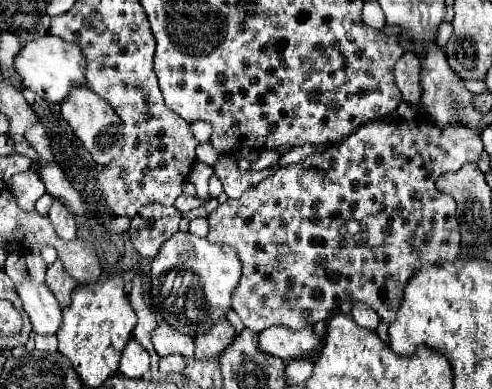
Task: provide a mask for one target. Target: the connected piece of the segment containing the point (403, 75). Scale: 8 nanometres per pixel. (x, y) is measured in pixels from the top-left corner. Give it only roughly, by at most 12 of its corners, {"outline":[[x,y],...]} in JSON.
{"outline":[[405,52],[393,72],[403,100],[421,102],[421,58]]}

